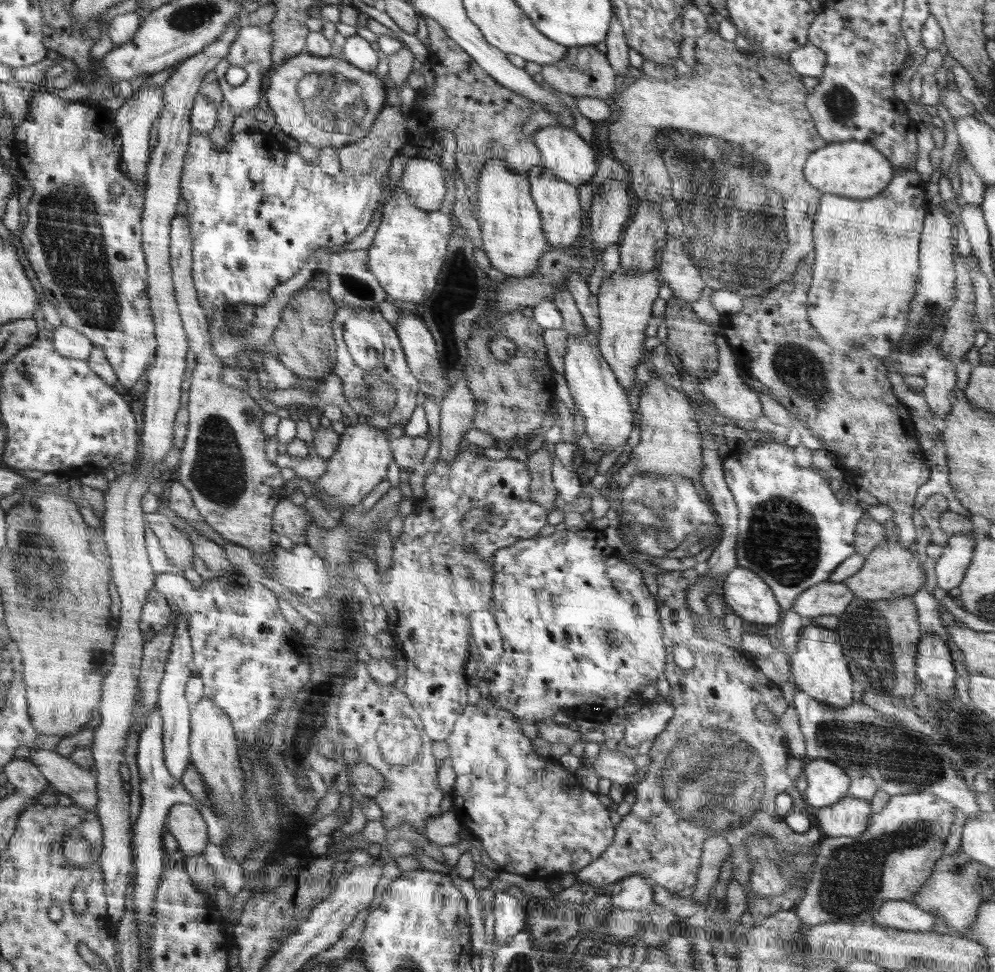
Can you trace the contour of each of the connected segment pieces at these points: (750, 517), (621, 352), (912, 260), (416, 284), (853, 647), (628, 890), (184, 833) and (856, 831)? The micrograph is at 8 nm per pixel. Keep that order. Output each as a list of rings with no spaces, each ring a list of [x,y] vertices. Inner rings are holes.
[[[759,441],[753,443],[753,445],[747,449],[733,449],[730,451],[730,455],[724,459],[723,469],[725,470],[724,476],[726,484],[735,498],[739,510],[739,533],[735,548],[737,566],[749,569],[754,572],[754,575],[758,575],[758,577],[766,582],[766,585],[768,585],[770,591],[774,594],[775,600],[778,602],[778,606],[780,606],[783,613],[791,609],[792,604],[796,602],[798,596],[806,590],[814,587],[816,584],[828,581],[830,574],[832,574],[848,556],[852,556],[852,554],[855,553],[853,542],[855,539],[856,525],[864,513],[861,503],[849,498],[843,501],[838,500],[835,493],[830,489],[830,478],[826,473],[817,468],[813,469],[811,466],[808,468],[801,467],[794,458],[792,447],[789,447],[784,442],[768,441],[764,443]]]
[[[621,270],[618,273],[611,273],[610,277],[604,277],[602,281],[598,294],[598,304],[599,304],[599,317],[600,317],[600,330],[598,334],[598,341],[599,341],[599,349],[602,352],[602,356],[605,357],[605,361],[608,362],[609,368],[613,370],[616,374],[617,380],[621,383],[622,388],[627,388],[626,392],[629,391],[630,386],[634,386],[634,378],[636,378],[636,366],[640,366],[640,362],[644,362],[644,330],[646,330],[646,324],[648,324],[648,320],[650,320],[650,314],[652,314],[652,304],[654,304],[654,300],[658,298],[658,288],[661,288],[660,282],[658,282],[658,278],[652,274],[652,272],[624,272]]]
[[[914,166],[894,168],[892,180],[870,200],[853,200],[834,194],[822,196],[822,208],[818,208],[814,218],[816,262],[812,270],[812,286],[807,294],[807,317],[828,346],[846,353],[861,349],[882,361],[895,356],[894,349],[906,332],[907,316],[917,293],[921,231],[929,209],[925,199],[927,183],[922,181]]]
[[[396,190],[396,192],[394,191],[392,199],[383,207],[382,222],[375,234],[372,244],[367,249],[370,270],[372,271],[372,274],[378,279],[381,287],[386,291],[386,294],[389,294],[396,300],[414,302],[419,304],[419,306],[422,302],[428,299],[429,296],[433,294],[433,291],[436,290],[436,280],[440,278],[438,274],[441,274],[440,268],[443,267],[442,264],[445,264],[444,256],[448,256],[446,254],[446,248],[449,248],[448,238],[450,238],[450,232],[452,232],[452,224],[450,224],[450,218],[448,218],[448,214],[442,214],[442,212],[439,211],[427,211],[426,209],[416,208],[416,206],[408,204],[408,194],[406,194],[404,190]]]
[[[912,597],[878,601],[854,598],[846,611],[840,614],[835,630],[852,678],[862,686],[862,690],[894,696],[895,699],[914,696],[918,683],[915,673],[917,646],[923,634]]]
[[[633,874],[615,882],[610,900],[612,909],[622,910],[642,910],[655,902],[651,884],[641,874]]]
[[[177,804],[169,811],[167,831],[175,836],[184,858],[202,855],[209,842],[207,821],[190,804]]]
[[[851,796],[836,804],[822,807],[817,812],[819,829],[823,836],[855,837],[861,835],[871,823],[871,804]]]

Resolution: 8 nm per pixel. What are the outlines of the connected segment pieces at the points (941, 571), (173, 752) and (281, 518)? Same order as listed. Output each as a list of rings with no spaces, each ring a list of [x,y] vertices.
[[[964,533],[948,537],[947,544],[943,547],[942,555],[934,568],[937,586],[942,592],[948,593],[953,588],[959,587],[972,562],[975,543]]]
[[[180,612],[178,618],[178,630],[177,634],[174,635],[173,647],[169,652],[168,662],[165,664],[165,674],[160,686],[160,699],[157,703],[163,717],[165,765],[175,779],[179,779],[184,774],[191,758],[189,755],[189,736],[191,733],[189,718],[191,710],[189,710],[189,703],[186,701],[184,692],[186,683],[192,676],[188,666],[193,662],[193,648],[191,647],[190,634],[188,634],[188,624],[184,622],[184,617]]]
[[[283,498],[274,511],[274,532],[290,538],[294,544],[307,544],[307,527],[314,523],[312,516],[302,505]]]

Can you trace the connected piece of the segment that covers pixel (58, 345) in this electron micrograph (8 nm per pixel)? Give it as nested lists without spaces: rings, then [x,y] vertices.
[[[60,325],[53,330],[50,338],[55,345],[56,351],[62,356],[87,360],[93,352],[94,344],[84,333],[69,325]]]

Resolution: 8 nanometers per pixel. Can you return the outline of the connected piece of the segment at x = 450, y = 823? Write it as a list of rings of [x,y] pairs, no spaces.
[[[451,810],[429,818],[424,837],[431,844],[439,845],[440,848],[459,846],[461,842],[460,837],[458,837],[460,828],[462,826],[459,823],[459,818]]]

